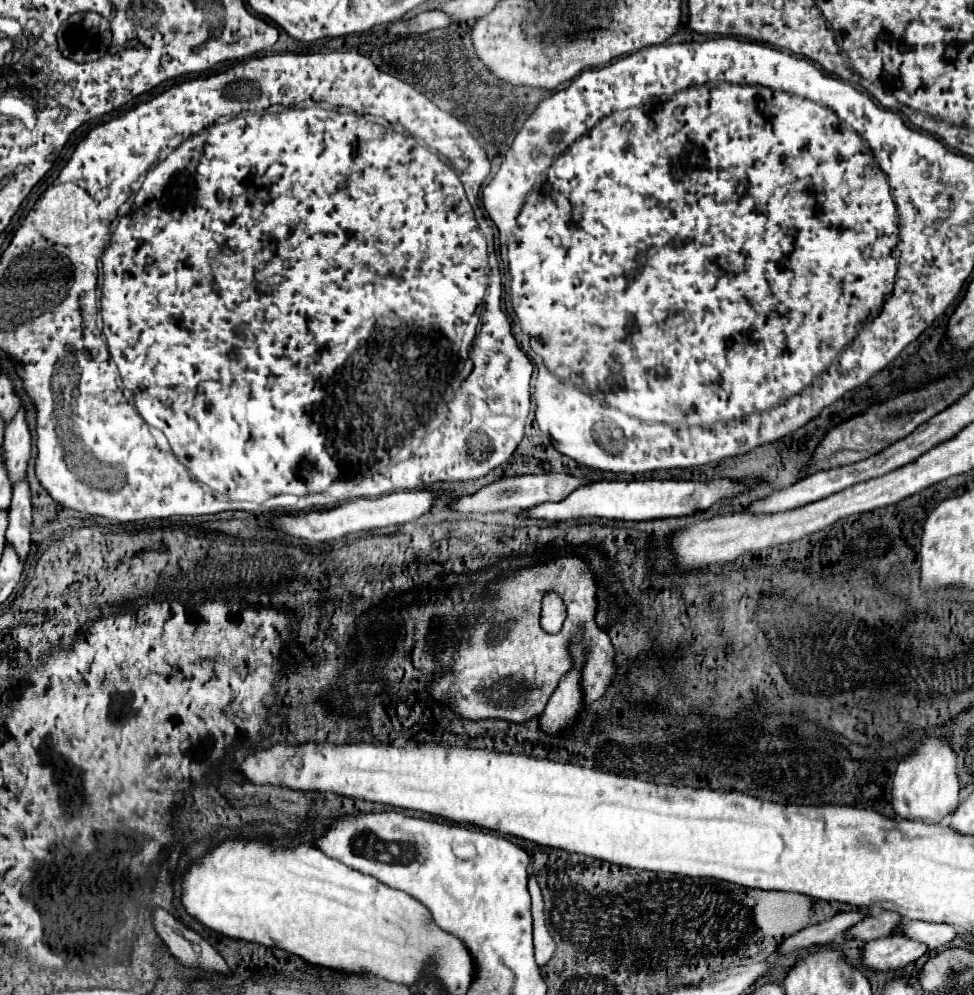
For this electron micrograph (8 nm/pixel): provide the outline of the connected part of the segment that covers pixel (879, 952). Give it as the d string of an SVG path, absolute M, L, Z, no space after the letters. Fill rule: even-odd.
M892 933L888 937L866 943L864 947L864 963L876 971L900 969L908 963L920 959L928 947L920 941L906 937L904 933Z

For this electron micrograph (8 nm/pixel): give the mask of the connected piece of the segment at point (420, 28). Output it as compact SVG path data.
M424 11L424 13L412 17L408 21L392 23L386 31L392 35L398 35L398 31L400 33L426 33L426 31L440 29L446 25L450 25L450 19L442 11Z

